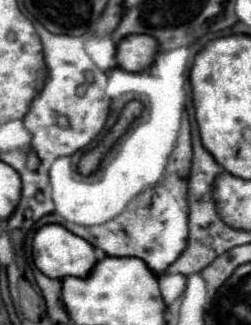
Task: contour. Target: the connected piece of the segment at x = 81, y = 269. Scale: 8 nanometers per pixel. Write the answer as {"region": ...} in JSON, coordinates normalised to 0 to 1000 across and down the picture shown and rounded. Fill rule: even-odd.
{"region":[[[183,689],[135,720],[127,788],[135,788],[143,825],[167,843],[183,843],[191,855],[231,855],[231,862],[247,862],[263,849],[335,855],[335,849],[351,849],[351,837],[382,812],[375,757],[359,745],[343,745],[335,732],[311,732],[303,720],[279,720],[279,708],[247,702],[239,689]]]}

